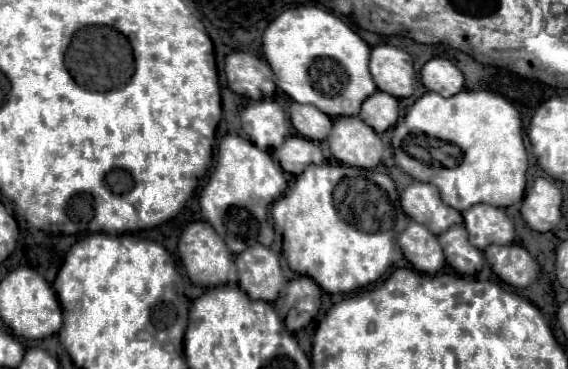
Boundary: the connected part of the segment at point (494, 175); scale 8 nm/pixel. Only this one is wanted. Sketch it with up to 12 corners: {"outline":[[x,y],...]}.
{"outline":[[427,91],[391,143],[459,167],[455,199],[523,199],[521,115],[497,93]]}

